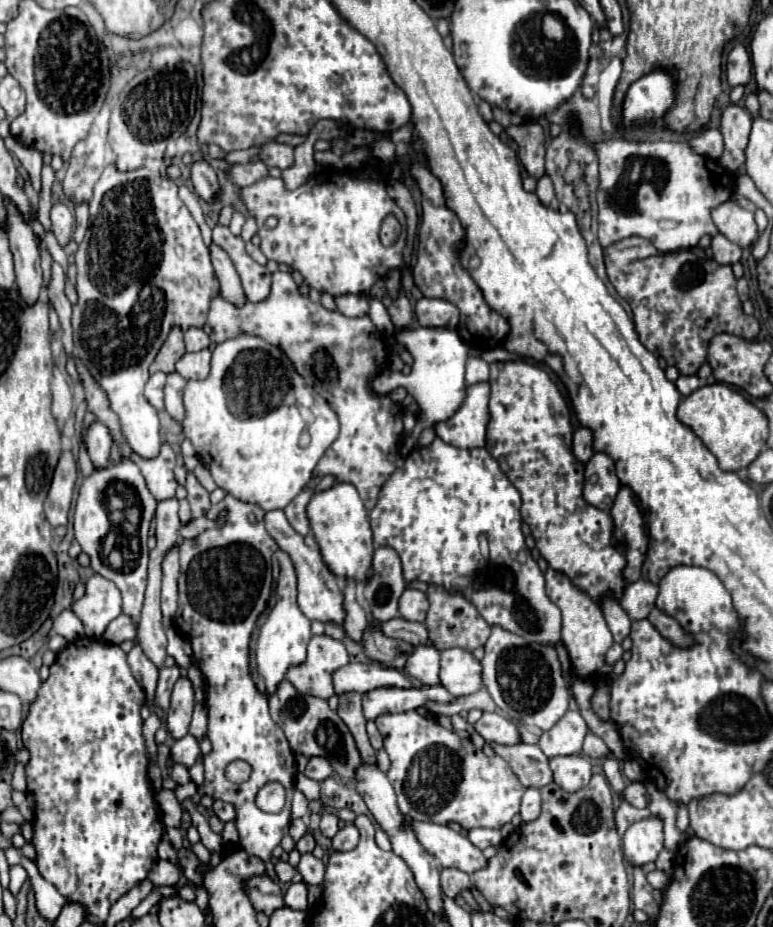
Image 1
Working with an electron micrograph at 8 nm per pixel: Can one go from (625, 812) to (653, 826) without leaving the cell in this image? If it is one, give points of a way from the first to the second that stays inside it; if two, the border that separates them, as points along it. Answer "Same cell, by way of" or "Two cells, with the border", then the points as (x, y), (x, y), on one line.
Two cells, with the border (621, 838), (623, 838), (624, 833), (626, 833), (630, 825), (633, 825), (636, 821), (641, 821), (642, 819), (649, 817), (651, 814)

